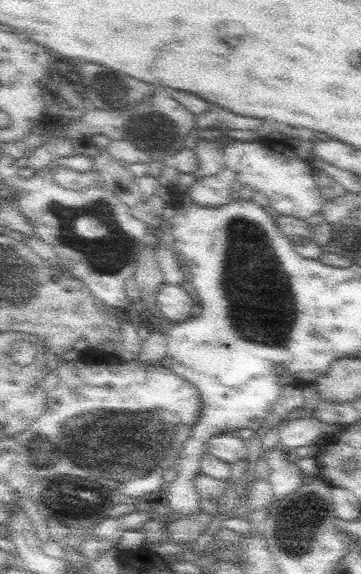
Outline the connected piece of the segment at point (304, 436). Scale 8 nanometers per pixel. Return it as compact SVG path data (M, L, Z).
M303 417L292 420L280 428L280 444L293 453L300 446L317 446L326 439L332 428L321 419L315 417Z

